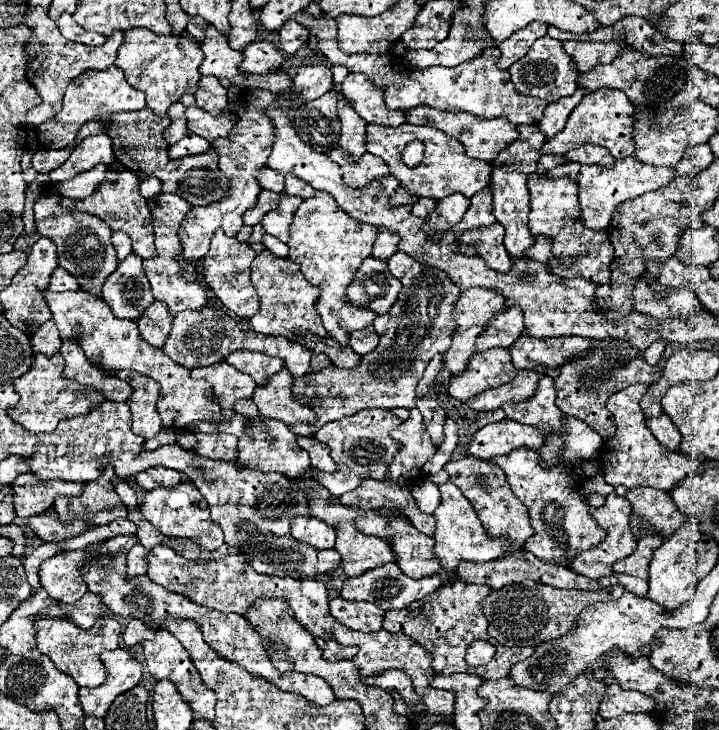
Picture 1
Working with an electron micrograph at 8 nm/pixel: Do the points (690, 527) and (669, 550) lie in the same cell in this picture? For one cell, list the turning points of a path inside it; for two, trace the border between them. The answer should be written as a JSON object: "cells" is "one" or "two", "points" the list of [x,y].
{"cells":"one","points":[[676,537]]}

